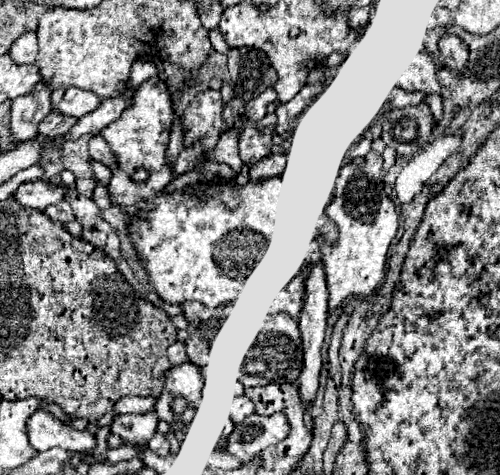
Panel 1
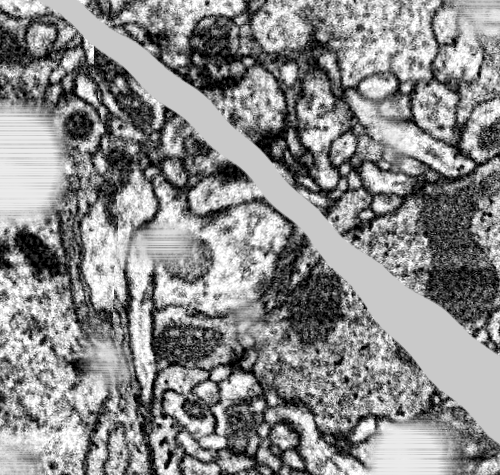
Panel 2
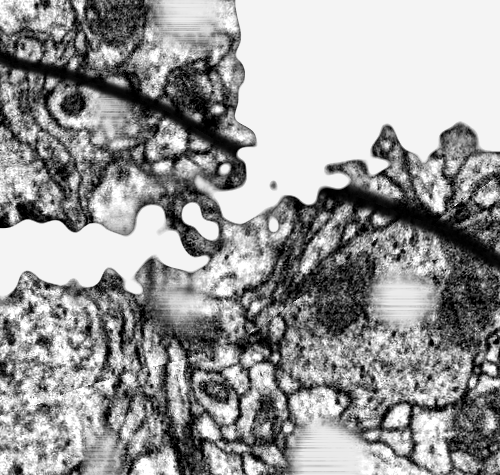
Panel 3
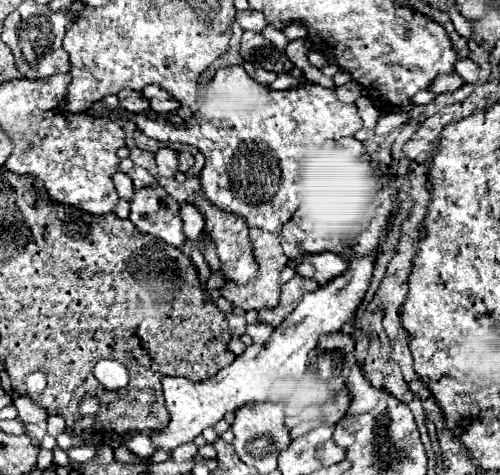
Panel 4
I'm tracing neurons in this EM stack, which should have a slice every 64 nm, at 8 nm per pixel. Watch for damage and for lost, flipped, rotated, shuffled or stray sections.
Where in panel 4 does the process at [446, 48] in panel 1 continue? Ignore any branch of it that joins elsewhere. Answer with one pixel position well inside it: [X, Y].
[470, 2]

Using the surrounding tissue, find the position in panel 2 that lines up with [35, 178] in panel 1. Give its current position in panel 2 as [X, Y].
[411, 171]

